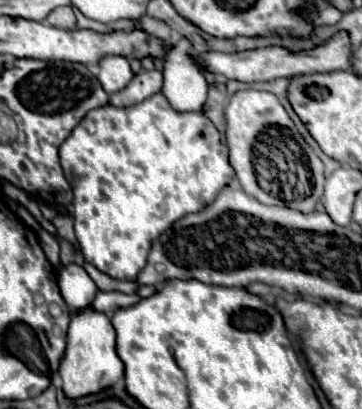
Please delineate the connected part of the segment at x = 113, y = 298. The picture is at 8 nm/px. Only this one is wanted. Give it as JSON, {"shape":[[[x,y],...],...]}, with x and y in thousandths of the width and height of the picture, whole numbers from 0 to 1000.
{"shape":[[[304,711],[304,716],[271,716],[265,731],[249,741],[249,756],[309,770],[315,756],[326,751],[359,751],[381,736],[381,721],[348,721],[348,716],[326,716],[326,711]]]}

